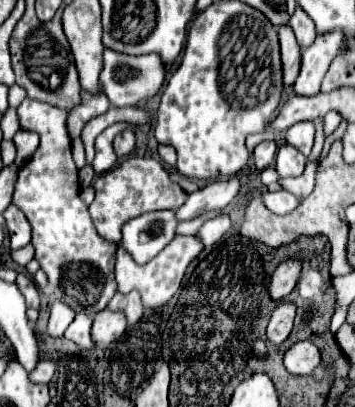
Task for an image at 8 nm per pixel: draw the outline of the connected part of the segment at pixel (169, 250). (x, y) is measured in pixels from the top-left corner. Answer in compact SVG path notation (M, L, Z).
M176 235L174 241L170 241L170 245L164 247L162 253L158 253L152 261L138 265L124 247L118 247L118 253L116 253L118 293L126 295L130 291L138 291L144 309L156 309L166 305L174 297L174 293L180 290L188 265L202 253L202 249L204 245L196 235Z

